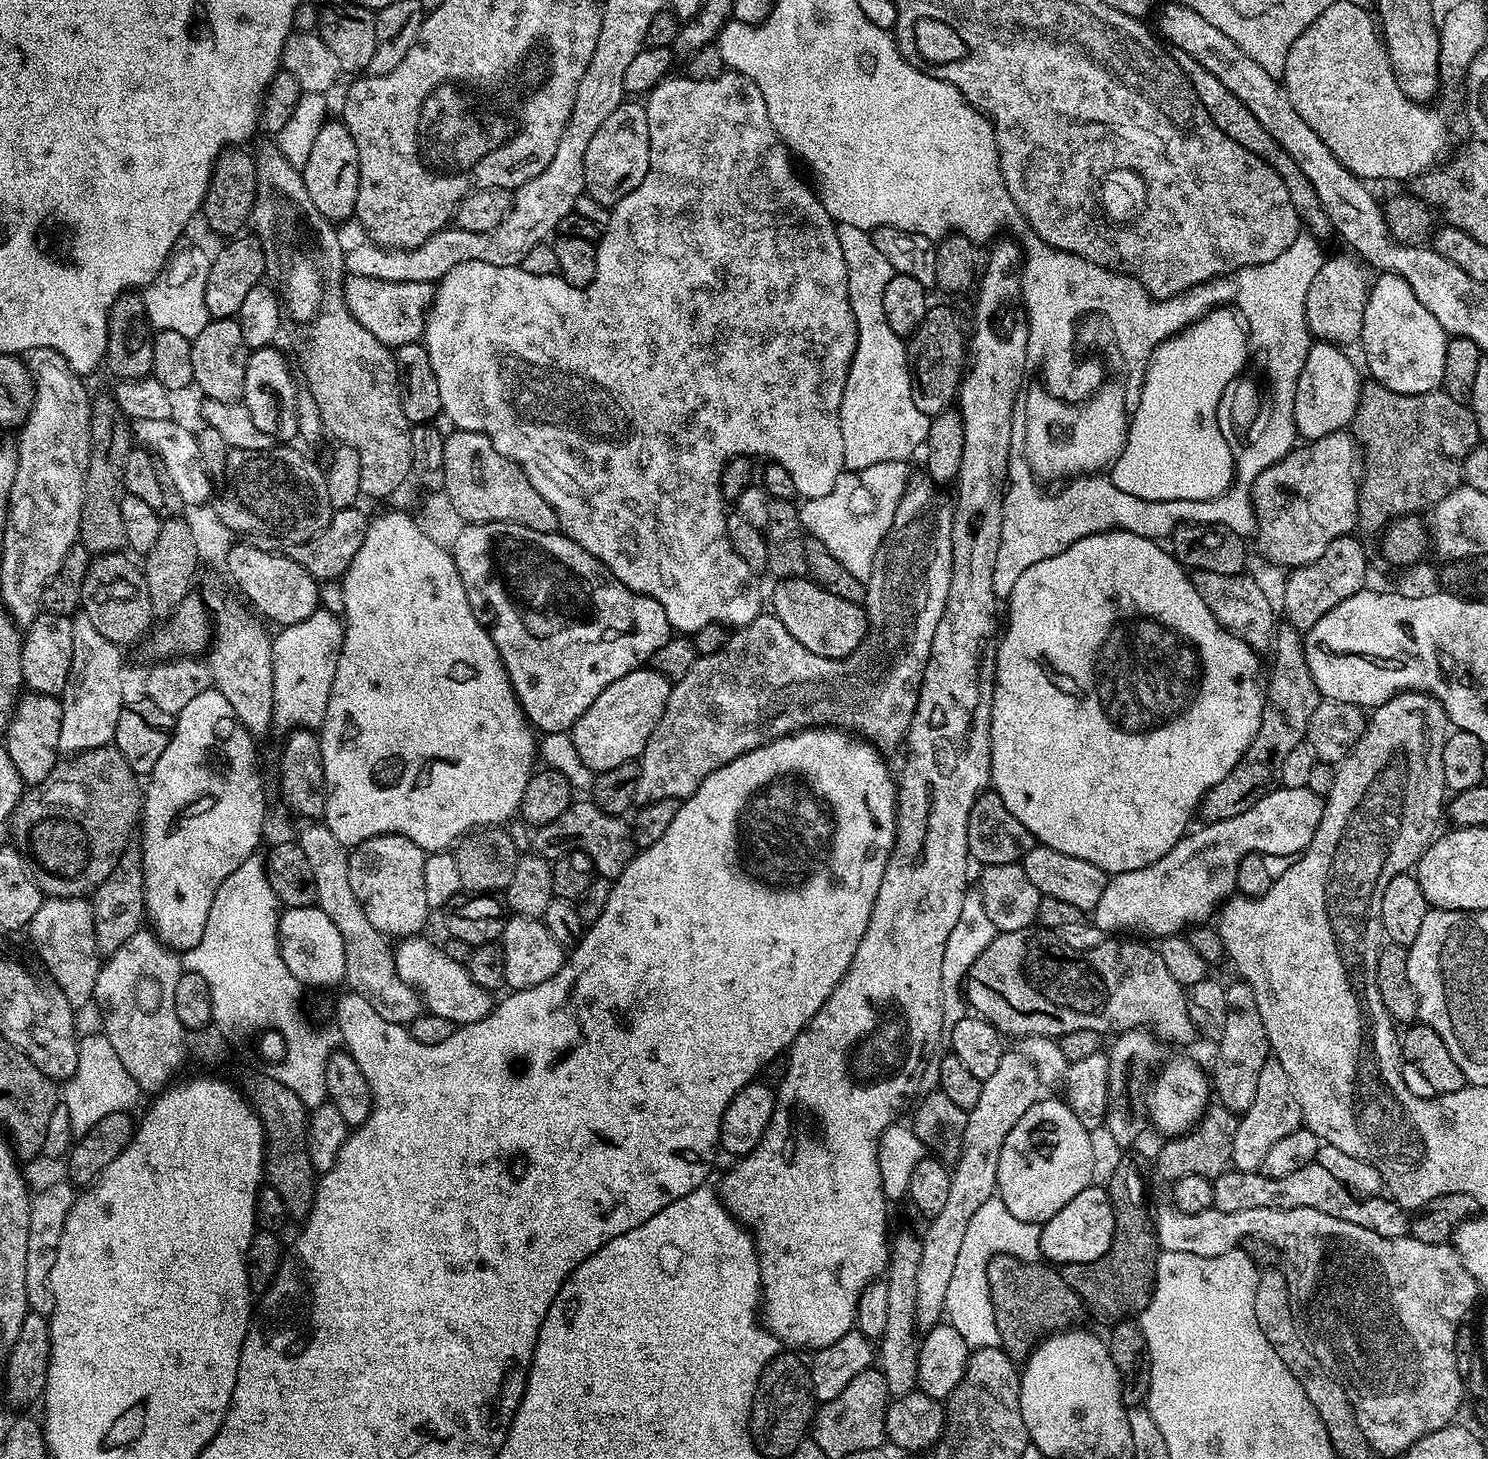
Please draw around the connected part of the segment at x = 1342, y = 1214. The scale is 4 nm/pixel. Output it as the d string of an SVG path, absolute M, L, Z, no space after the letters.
M1318 1163L1304 1166L1302 1170L1297 1170L1294 1174L1289 1174L1284 1178L1266 1177L1259 1170L1254 1172L1227 1170L1212 1180L1212 1189L1214 1190L1214 1206L1219 1212L1255 1210L1258 1206L1313 1208L1322 1210L1339 1220L1354 1222L1354 1226L1366 1226L1366 1230L1374 1230L1374 1234L1382 1234L1391 1240L1409 1235L1409 1213L1395 1200L1385 1198L1380 1194L1361 1198L1353 1194L1342 1182L1338 1182L1334 1174L1322 1170L1322 1166Z

